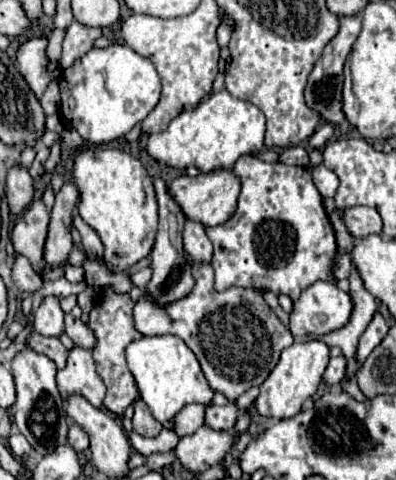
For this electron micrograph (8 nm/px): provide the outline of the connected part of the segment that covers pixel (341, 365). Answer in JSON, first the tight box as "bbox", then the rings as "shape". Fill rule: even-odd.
{"bbox":[323,355,347,387],"shape":[[[343,355],[331,357],[331,359],[329,359],[329,365],[327,365],[327,369],[325,369],[323,379],[325,379],[329,385],[337,387],[337,385],[345,379],[345,371],[347,371],[347,359],[345,359]]]}

